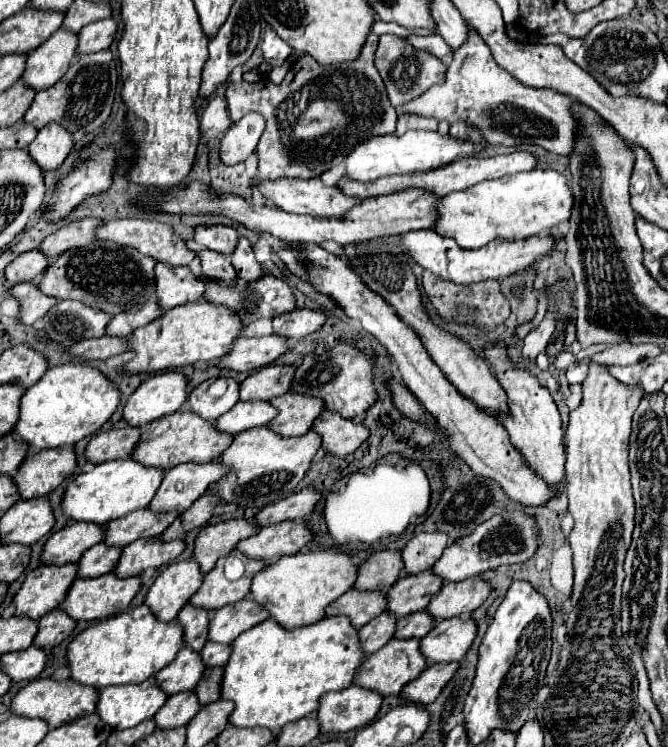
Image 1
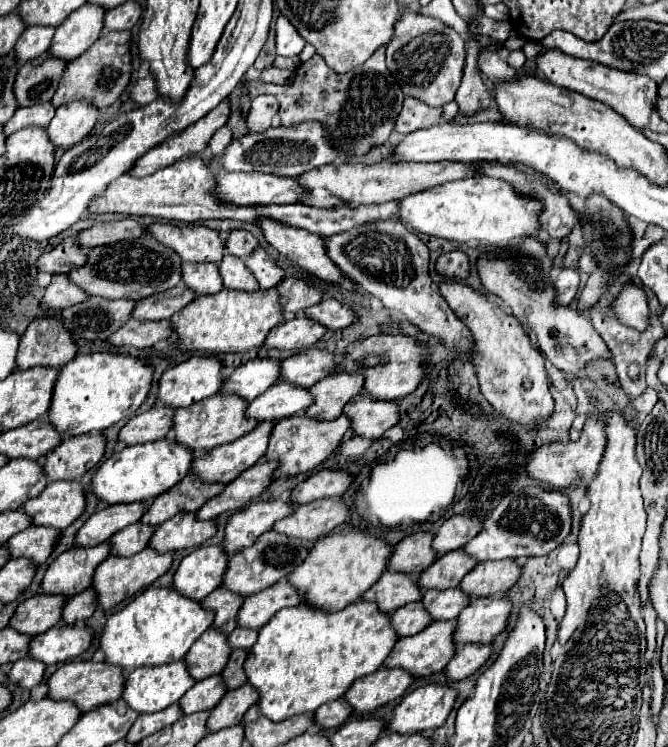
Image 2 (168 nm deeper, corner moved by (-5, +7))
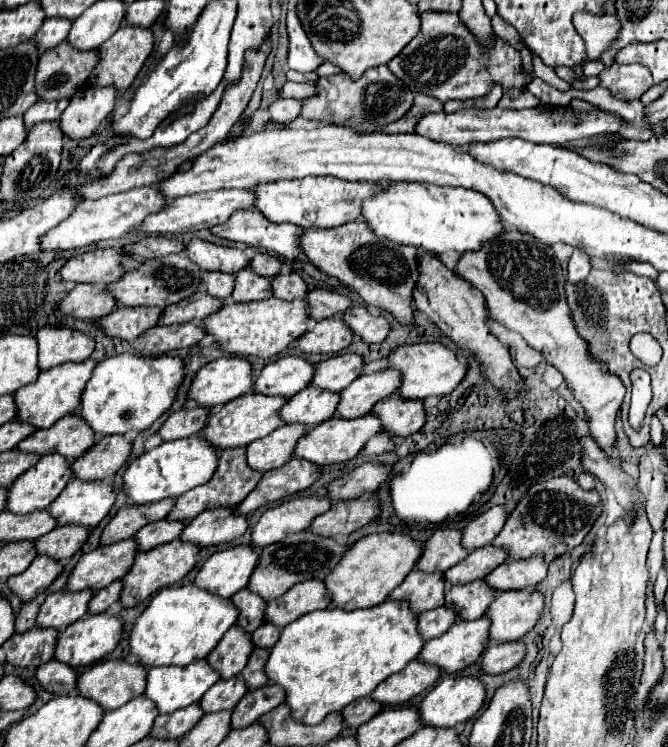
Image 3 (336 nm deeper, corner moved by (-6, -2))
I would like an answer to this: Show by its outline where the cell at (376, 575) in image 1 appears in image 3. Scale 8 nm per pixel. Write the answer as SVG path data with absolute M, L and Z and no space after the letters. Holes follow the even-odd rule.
M442 528L436 530L424 544L424 552L416 568L424 572L446 572L454 564L462 562L468 554L470 552L462 546L462 530Z

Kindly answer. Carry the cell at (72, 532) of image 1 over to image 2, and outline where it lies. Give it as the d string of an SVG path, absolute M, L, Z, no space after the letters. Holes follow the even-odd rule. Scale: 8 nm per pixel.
M129 503L129 505L107 505L105 509L99 509L93 513L85 525L75 535L77 547L93 547L99 543L105 543L113 533L125 529L127 525L133 525L141 519L141 511L147 507L141 503Z

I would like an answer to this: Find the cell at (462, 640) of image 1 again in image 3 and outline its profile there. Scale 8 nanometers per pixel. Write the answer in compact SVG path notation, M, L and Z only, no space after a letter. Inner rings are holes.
M538 590L498 592L486 616L492 618L490 640L510 642L528 634L544 612L544 594Z

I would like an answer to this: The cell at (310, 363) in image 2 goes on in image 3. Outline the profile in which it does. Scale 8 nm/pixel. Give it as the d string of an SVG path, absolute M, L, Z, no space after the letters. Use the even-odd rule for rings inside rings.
M358 354L334 356L330 360L316 364L312 386L326 388L330 392L340 392L362 374L362 368L364 368L364 360Z

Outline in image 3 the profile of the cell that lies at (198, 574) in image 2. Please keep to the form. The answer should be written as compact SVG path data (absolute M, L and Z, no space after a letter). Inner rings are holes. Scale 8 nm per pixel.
M234 546L220 550L208 558L196 576L196 584L222 598L232 598L236 592L248 586L254 568L260 562L260 554L250 546Z

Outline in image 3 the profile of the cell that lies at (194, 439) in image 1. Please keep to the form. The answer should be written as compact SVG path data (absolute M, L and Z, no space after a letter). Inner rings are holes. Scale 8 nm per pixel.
M248 392L236 400L230 400L222 408L214 410L208 418L206 428L200 432L202 438L210 440L216 448L236 448L236 446L248 446L250 442L268 436L276 428L284 426L284 420L280 418L280 408L288 402L284 396L262 396L258 392Z

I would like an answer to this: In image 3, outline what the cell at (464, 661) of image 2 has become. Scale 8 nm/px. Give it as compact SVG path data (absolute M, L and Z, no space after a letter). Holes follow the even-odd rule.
M522 640L516 642L502 642L502 644L488 644L482 654L482 670L486 674L500 674L516 668L526 656L526 644Z

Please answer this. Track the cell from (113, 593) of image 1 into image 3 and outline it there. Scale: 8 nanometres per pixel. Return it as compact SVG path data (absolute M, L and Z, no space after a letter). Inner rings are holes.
M174 540L168 544L162 544L158 548L152 548L148 552L138 552L134 568L128 572L128 576L122 578L124 590L120 596L120 602L130 608L130 606L138 606L140 602L144 602L146 598L150 598L152 594L156 594L160 588L164 586L172 586L178 580L182 580L194 566L200 554L200 546L192 544L192 542L182 542L182 540Z

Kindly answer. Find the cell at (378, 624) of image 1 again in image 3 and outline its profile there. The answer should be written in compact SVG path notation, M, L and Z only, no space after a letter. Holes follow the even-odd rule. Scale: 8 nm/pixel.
M434 608L430 612L422 612L418 618L418 632L424 640L432 640L442 636L454 622L458 620L458 612L452 608Z

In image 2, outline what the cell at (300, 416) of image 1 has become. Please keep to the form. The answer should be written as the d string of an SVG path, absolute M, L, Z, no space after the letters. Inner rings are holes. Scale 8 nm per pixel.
M329 375L309 387L313 403L305 409L305 415L309 415L309 419L337 419L343 411L343 405L361 393L361 387L361 375Z

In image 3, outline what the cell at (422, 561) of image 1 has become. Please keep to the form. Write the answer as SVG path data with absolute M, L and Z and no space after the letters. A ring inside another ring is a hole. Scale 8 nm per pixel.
M494 506L490 510L486 510L484 514L480 514L478 518L474 518L464 528L462 546L468 550L476 550L476 548L490 544L498 536L498 532L502 530L502 526L508 518L508 512L510 510L506 506Z

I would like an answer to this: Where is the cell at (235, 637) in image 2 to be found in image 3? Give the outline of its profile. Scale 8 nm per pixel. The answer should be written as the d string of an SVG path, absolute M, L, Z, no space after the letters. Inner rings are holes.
M264 622L254 634L252 634L252 640L256 646L266 646L266 648L272 648L276 642L278 642L278 636L280 636L280 628L274 626L274 624L268 624Z

